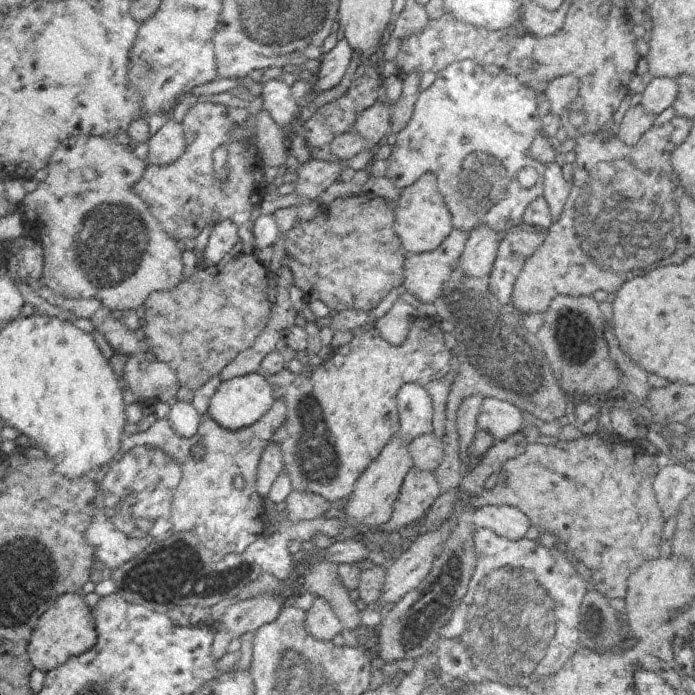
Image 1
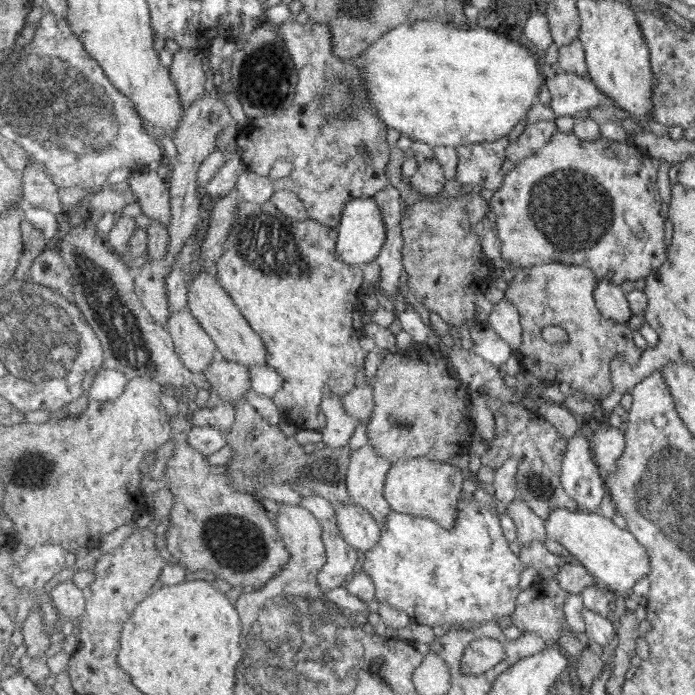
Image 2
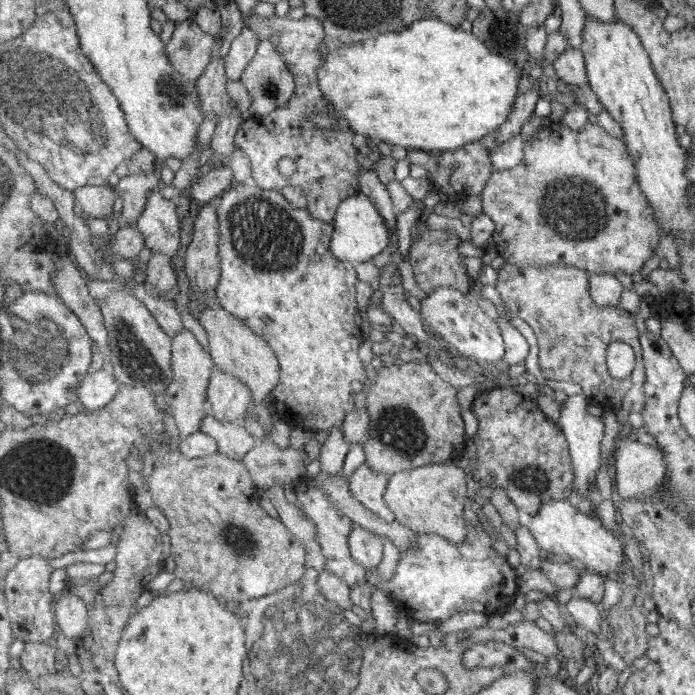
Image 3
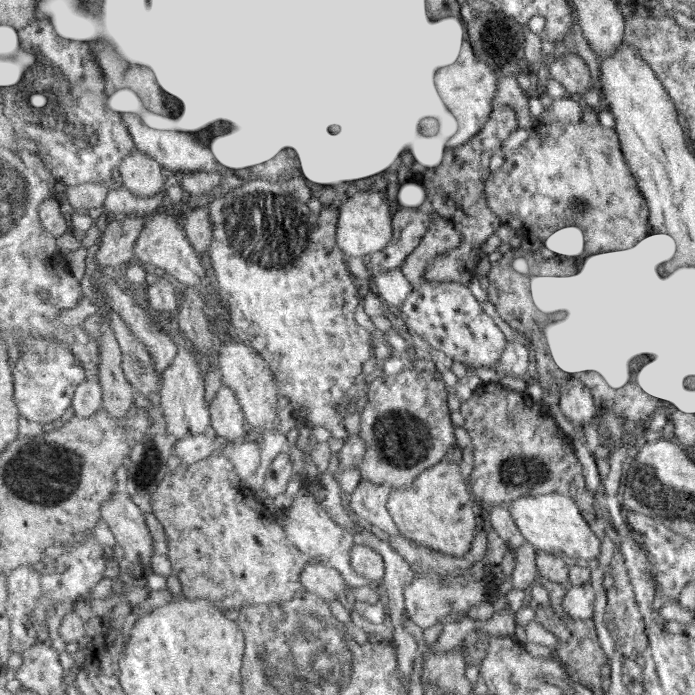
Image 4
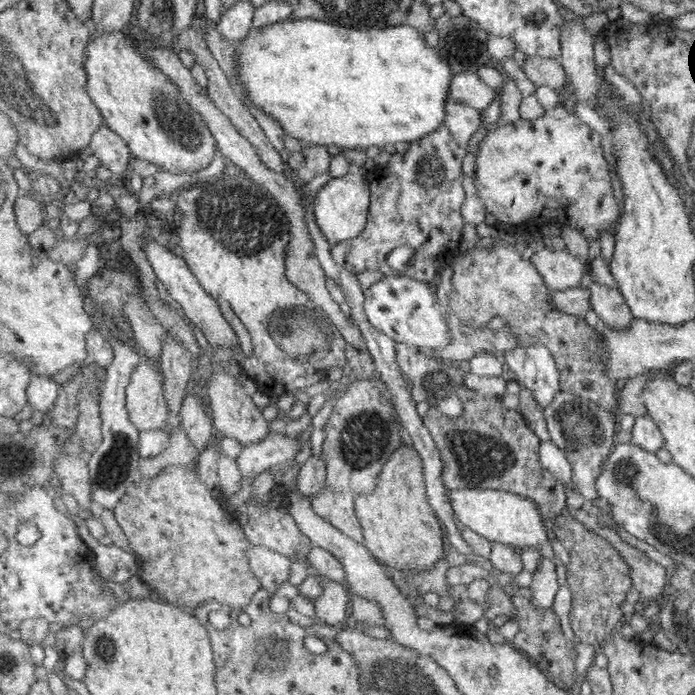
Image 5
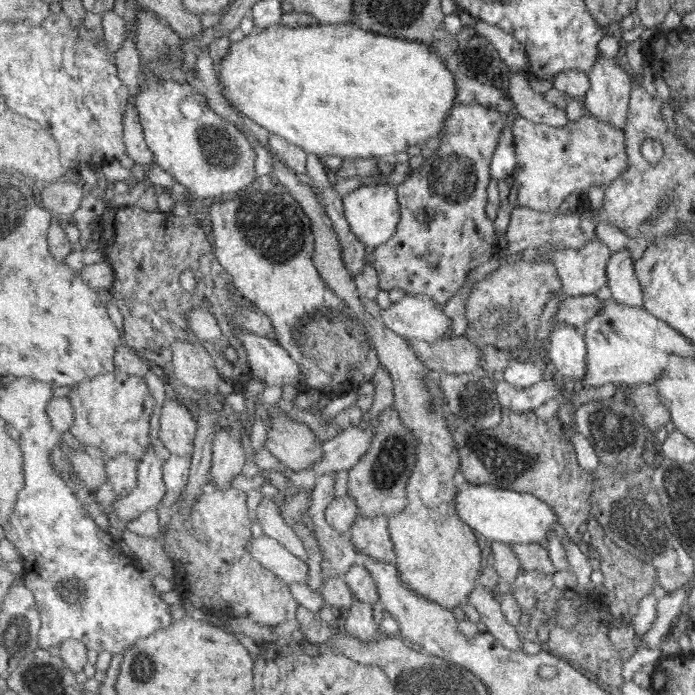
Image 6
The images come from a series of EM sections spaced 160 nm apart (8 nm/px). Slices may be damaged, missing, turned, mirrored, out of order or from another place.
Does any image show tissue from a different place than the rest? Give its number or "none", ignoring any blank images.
none

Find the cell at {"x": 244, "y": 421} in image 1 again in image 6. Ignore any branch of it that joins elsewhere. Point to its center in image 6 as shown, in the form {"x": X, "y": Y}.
{"x": 373, "y": 212}

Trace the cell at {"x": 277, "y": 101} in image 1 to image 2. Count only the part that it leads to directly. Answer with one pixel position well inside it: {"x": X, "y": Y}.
{"x": 609, "y": 443}

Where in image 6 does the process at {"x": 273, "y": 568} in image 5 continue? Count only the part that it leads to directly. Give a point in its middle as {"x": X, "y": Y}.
{"x": 269, "y": 552}

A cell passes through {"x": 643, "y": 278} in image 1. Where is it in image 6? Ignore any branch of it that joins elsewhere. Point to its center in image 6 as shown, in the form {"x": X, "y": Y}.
{"x": 191, "y": 688}

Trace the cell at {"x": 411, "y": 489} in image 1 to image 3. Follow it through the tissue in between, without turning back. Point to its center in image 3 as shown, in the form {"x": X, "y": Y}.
{"x": 187, "y": 398}

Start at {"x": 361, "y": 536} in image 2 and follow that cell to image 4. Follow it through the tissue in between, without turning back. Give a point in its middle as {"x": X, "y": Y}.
{"x": 365, "y": 559}

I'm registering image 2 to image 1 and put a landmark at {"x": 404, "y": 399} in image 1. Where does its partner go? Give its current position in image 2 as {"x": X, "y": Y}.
{"x": 273, "y": 365}

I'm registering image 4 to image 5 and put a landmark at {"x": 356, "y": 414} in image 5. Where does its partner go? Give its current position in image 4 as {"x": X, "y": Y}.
{"x": 389, "y": 422}

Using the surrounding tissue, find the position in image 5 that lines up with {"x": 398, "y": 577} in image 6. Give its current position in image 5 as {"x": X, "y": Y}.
{"x": 361, "y": 570}

